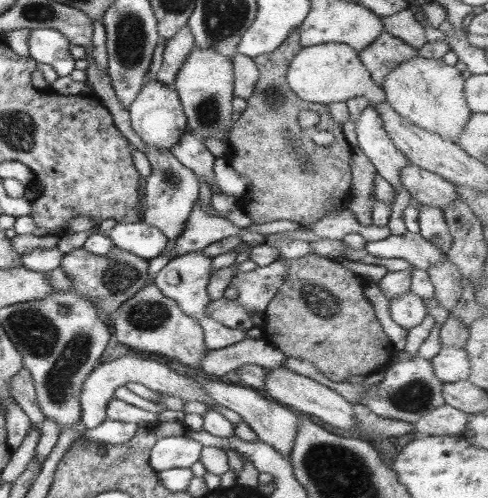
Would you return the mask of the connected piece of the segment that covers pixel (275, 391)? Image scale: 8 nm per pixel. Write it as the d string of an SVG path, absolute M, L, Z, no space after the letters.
M276 368L276 370L266 369L266 373L268 373L265 379L266 384L264 384L261 392L270 400L289 408L293 412L307 416L316 416L322 422L327 422L336 428L344 428L351 431L357 430L354 404L345 400L334 390L286 368Z

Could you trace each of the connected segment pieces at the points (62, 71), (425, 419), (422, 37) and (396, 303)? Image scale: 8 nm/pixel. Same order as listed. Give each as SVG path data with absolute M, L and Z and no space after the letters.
M35 28L28 35L29 56L37 63L48 63L59 77L68 76L75 69L69 40L58 30Z
M444 404L430 413L422 415L414 423L415 431L430 436L460 435L464 432L467 414L454 406Z
M410 8L395 12L390 16L381 17L384 30L397 36L415 49L422 48L427 43L425 28L417 21Z
M409 290L398 298L384 299L385 311L390 314L395 324L410 331L420 325L427 315L424 299Z

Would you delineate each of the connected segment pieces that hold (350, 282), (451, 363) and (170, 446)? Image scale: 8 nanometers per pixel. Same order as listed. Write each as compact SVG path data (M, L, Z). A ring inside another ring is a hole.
M312 253L297 259L286 259L282 256L279 259L287 264L287 275L284 284L281 284L280 290L272 297L272 300L270 300L266 310L263 312L265 316L264 326L258 333L268 344L274 345L275 348L280 350L286 357L308 361L321 374L324 374L326 378L334 382L351 382L355 380L358 375L368 376L375 372L380 372L391 364L390 359L395 355L395 351L390 343L389 336L386 336L384 331L382 331L382 326L373 309L374 304L370 304L368 299L364 296L363 284L365 281L362 276L350 272L345 266L342 266L332 258L318 257Z
M444 346L440 353L431 359L434 375L442 382L466 380L470 375L470 359L462 346Z
M184 434L160 438L150 451L149 464L157 473L170 468L188 468L199 462L202 445Z

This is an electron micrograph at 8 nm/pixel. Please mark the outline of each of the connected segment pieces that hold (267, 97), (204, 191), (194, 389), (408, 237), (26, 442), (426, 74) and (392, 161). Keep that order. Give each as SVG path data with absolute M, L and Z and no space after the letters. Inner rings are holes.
M299 29L293 30L289 37L272 53L261 54L254 57L254 62L259 70L259 79L253 90L252 96L247 98L247 107L239 116L229 134L230 156L229 163L241 175L247 176L250 186L240 198L240 208L247 212L254 224L264 224L273 220L292 220L302 225L309 225L320 220L330 210L345 207L350 201L352 173L350 159L353 149L343 135L341 125L334 121L327 105L306 102L302 100L290 87L287 81L286 68L292 59L302 50ZM300 110L314 110L319 114L320 122L316 130L328 131L334 136L334 142L328 146L319 146L311 139L313 131L300 126L298 112Z
M202 182L199 187L199 205L191 210L187 218L187 226L175 242L173 254L183 255L189 251L203 250L209 244L222 239L239 236L242 243L258 246L266 243L266 235L250 232L250 229L236 227L231 221L218 215L212 215L202 210L210 203L213 192L207 182Z
M124 356L122 358L116 358L116 360L105 361L104 363L99 363L95 366L90 374L90 377L84 381L82 388L82 393L80 393L80 408L81 408L81 423L87 429L97 427L102 424L107 419L107 406L110 400L114 397L116 390L124 385L126 382L140 382L140 384L146 386L146 388L152 390L156 393L162 393L162 395L172 395L174 397L182 397L184 401L196 401L201 403L206 403L206 405L212 405L214 411L220 412L224 415L226 419L230 422L237 424L243 422L240 414L226 408L225 406L220 406L216 404L198 384L194 384L194 381L186 378L185 376L180 376L171 370L164 364L160 364L154 360L143 360L139 356Z
M407 231L405 235L390 235L388 240L366 241L365 249L380 258L404 258L416 269L427 271L431 266L448 259L435 244L426 240L419 232Z
M31 425L31 431L24 437L22 444L15 450L11 451L11 458L8 465L2 470L2 482L16 482L22 475L30 461L35 456L35 448L40 438L40 428Z
M416 55L390 71L381 87L386 93L387 103L406 120L457 144L457 136L466 130L472 114L465 99L464 83L465 80L456 67L446 64L442 59Z
M371 104L359 114L354 132L357 135L357 146L370 159L377 173L387 180L396 192L402 183L400 169L412 164L388 136L382 117Z

